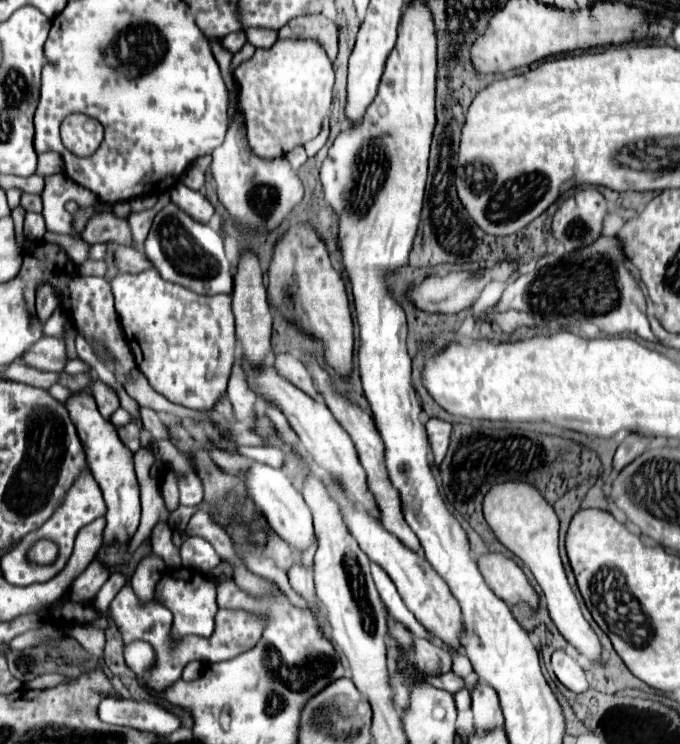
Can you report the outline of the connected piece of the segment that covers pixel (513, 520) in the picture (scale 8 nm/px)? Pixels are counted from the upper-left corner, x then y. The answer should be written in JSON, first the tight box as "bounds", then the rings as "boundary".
{"bounds":[484,482,604,664],"boundary":[[[512,482],[512,484],[498,484],[488,492],[484,498],[484,518],[490,524],[496,538],[512,552],[516,554],[524,566],[530,568],[536,582],[542,588],[542,594],[548,604],[548,612],[552,622],[556,624],[558,632],[564,636],[564,640],[574,646],[586,660],[604,664],[604,650],[596,636],[596,632],[590,628],[586,618],[582,616],[580,604],[568,584],[560,554],[558,554],[558,516],[552,506],[544,504],[540,500],[540,492],[524,482]]]}

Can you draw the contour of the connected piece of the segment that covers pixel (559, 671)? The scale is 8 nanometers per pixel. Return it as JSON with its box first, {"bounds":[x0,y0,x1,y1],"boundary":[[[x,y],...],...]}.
{"bounds":[552,650,590,694],"boundary":[[[556,650],[552,654],[552,670],[556,674],[556,678],[572,692],[576,694],[582,694],[590,688],[586,676],[584,676],[584,670],[582,666],[566,654],[566,650]]]}

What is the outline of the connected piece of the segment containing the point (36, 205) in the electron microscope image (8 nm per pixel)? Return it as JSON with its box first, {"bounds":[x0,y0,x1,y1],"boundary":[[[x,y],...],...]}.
{"bounds":[20,194,42,212],"boundary":[[[22,194],[20,206],[22,206],[26,212],[42,212],[42,198],[36,196],[36,194]]]}

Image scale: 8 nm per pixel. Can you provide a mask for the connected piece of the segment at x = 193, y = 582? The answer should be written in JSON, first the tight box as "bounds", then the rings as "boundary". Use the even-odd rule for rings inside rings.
{"bounds":[155,568,218,640],"boundary":[[[186,568],[170,570],[158,582],[155,598],[160,598],[174,614],[174,626],[172,626],[172,634],[170,634],[172,640],[182,640],[184,636],[190,636],[190,634],[204,636],[204,638],[212,636],[218,604],[216,604],[216,584],[210,578],[204,578],[196,570],[186,570]],[[188,620],[190,620],[190,626],[184,626]]]}

